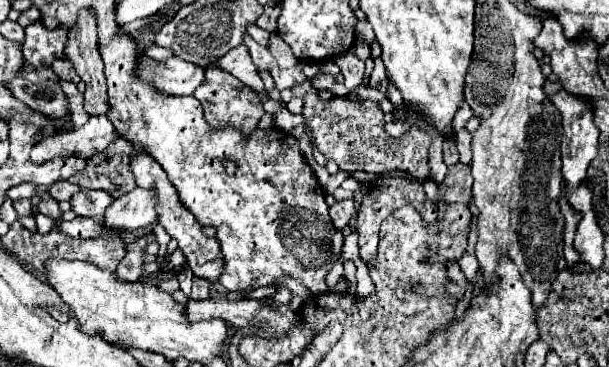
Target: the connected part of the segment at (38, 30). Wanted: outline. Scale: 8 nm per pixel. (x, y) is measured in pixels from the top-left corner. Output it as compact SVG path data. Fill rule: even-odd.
M33 22L25 28L25 42L23 42L23 56L35 68L47 68L53 60L63 58L67 40L67 28L57 26L47 30L41 22Z

